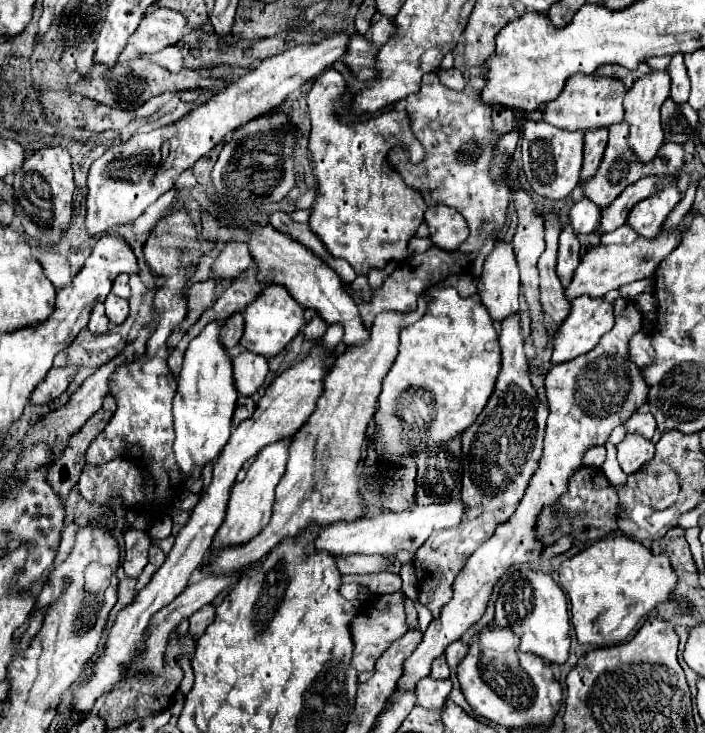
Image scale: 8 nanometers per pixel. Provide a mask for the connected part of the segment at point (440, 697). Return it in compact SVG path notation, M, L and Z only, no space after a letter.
M426 676L426 678L422 678L418 682L418 688L416 688L418 704L422 704L424 708L440 712L442 706L446 704L446 700L448 700L450 690L452 690L450 678L446 678L446 680L434 680L434 678Z

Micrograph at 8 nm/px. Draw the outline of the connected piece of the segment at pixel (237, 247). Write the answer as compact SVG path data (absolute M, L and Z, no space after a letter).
M234 242L234 244L228 244L218 254L218 258L210 266L210 270L212 270L212 278L222 280L222 282L232 282L238 274L242 274L252 264L254 264L254 260L250 260L250 252L248 252L246 244Z

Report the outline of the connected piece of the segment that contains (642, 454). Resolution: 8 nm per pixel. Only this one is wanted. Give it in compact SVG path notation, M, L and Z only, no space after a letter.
M628 434L618 446L618 462L620 468L626 474L634 474L638 472L646 462L652 460L654 456L654 444L650 440L642 440L642 436L634 436Z

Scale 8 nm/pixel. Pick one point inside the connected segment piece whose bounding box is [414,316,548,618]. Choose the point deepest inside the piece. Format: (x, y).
(501, 451)

